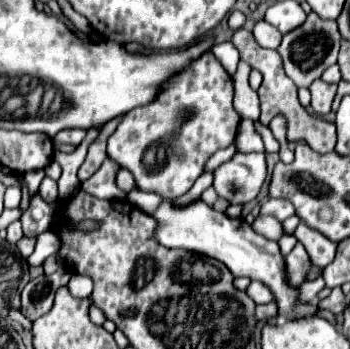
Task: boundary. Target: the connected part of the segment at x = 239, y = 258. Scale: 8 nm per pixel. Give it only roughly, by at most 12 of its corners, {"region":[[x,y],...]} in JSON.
{"region":[[167,200],[153,238],[223,262],[271,288],[277,322],[313,316],[297,304],[277,242],[203,200]]}

